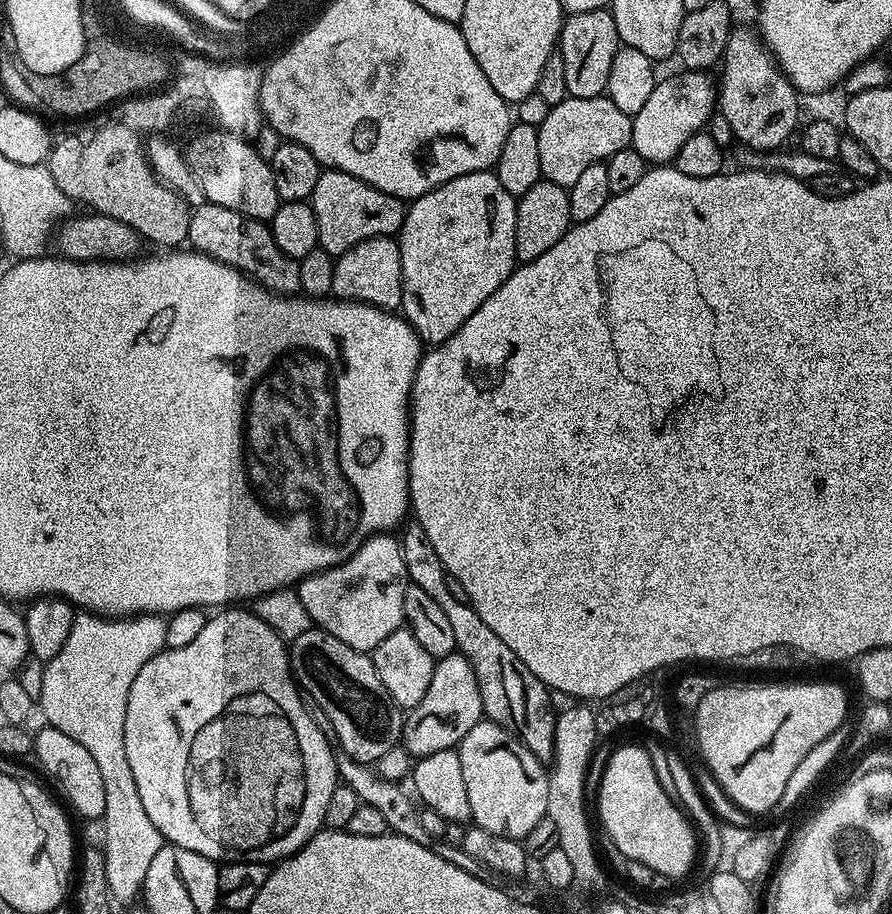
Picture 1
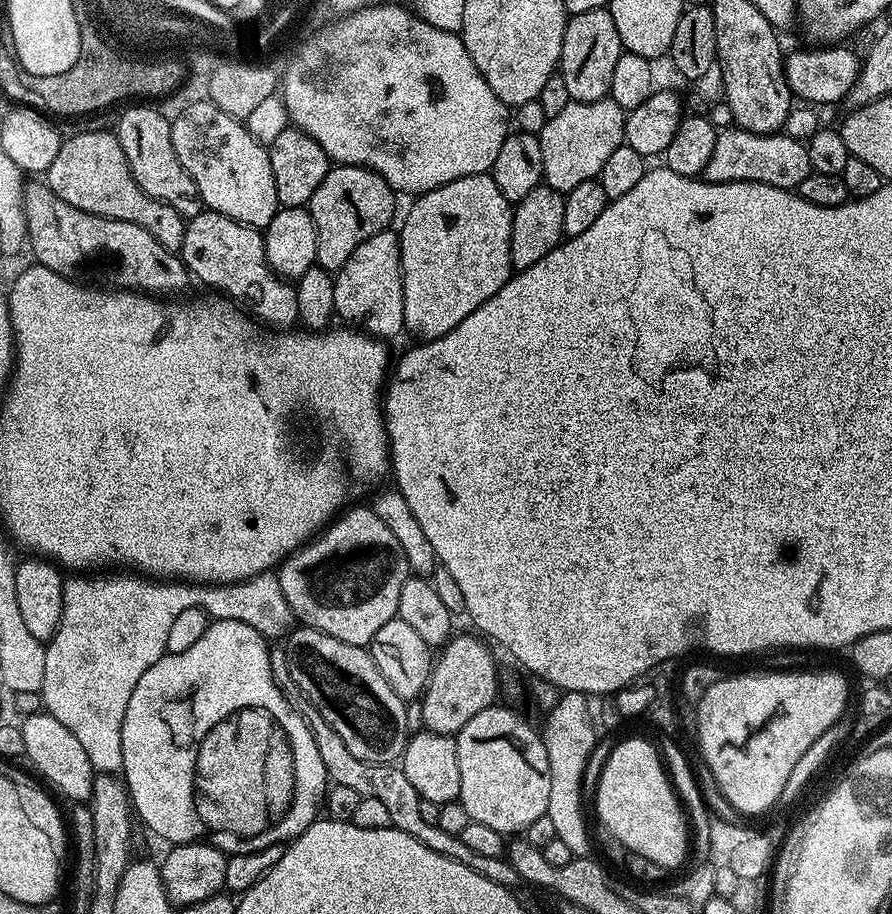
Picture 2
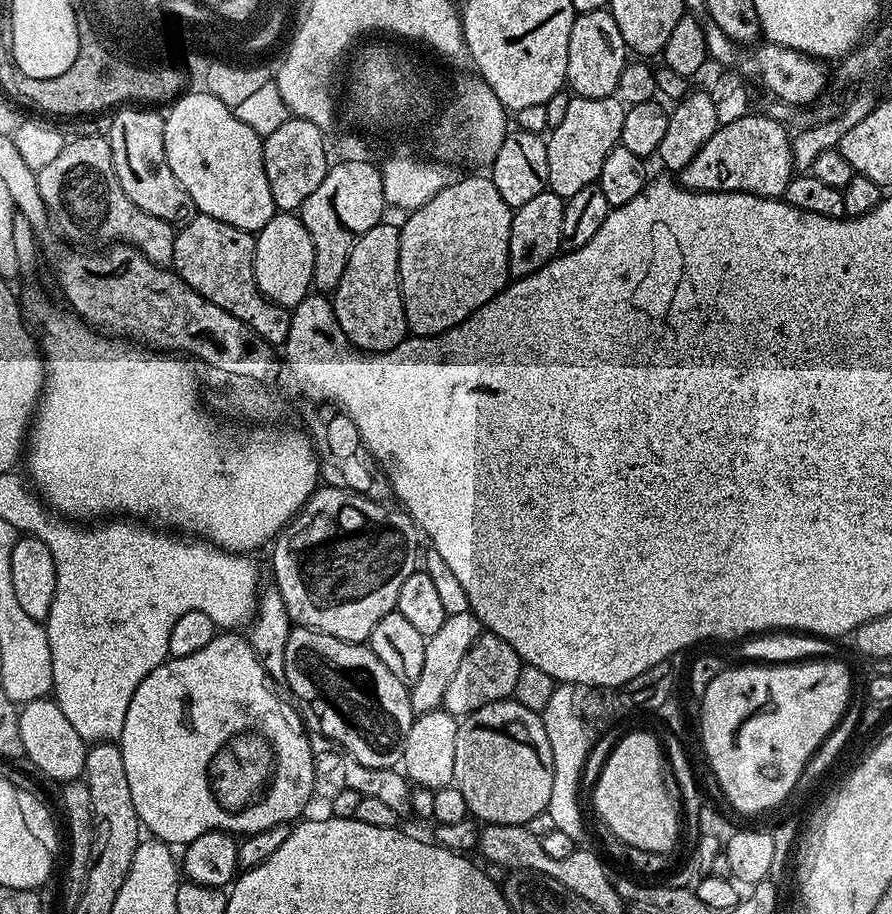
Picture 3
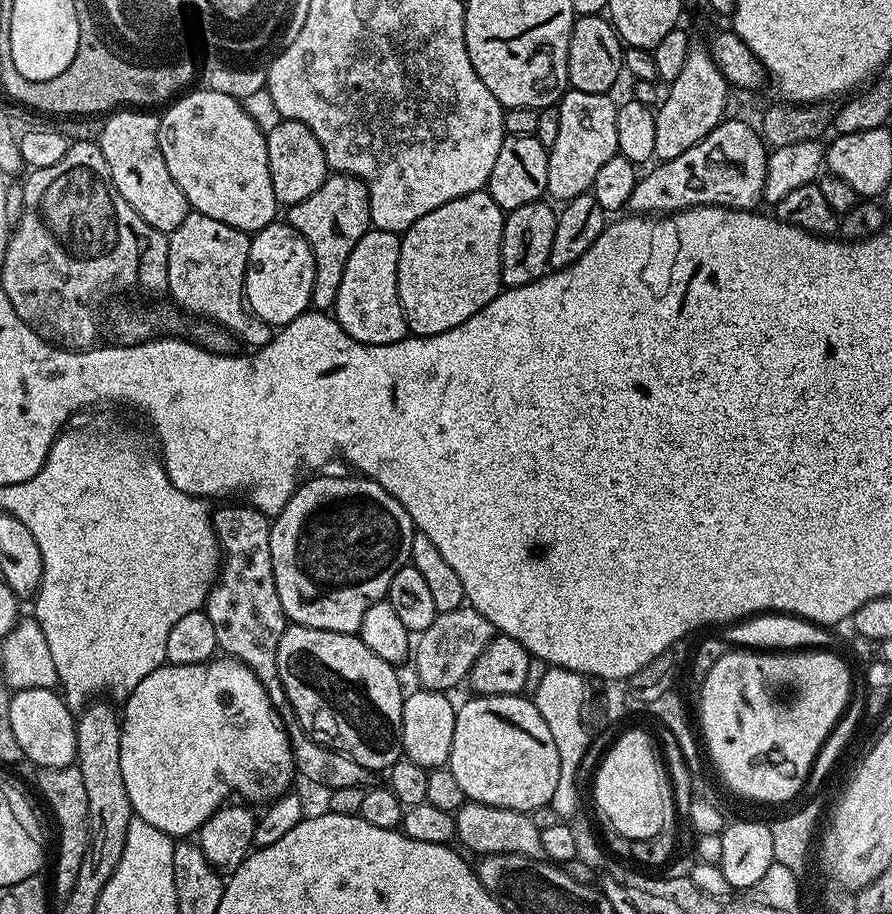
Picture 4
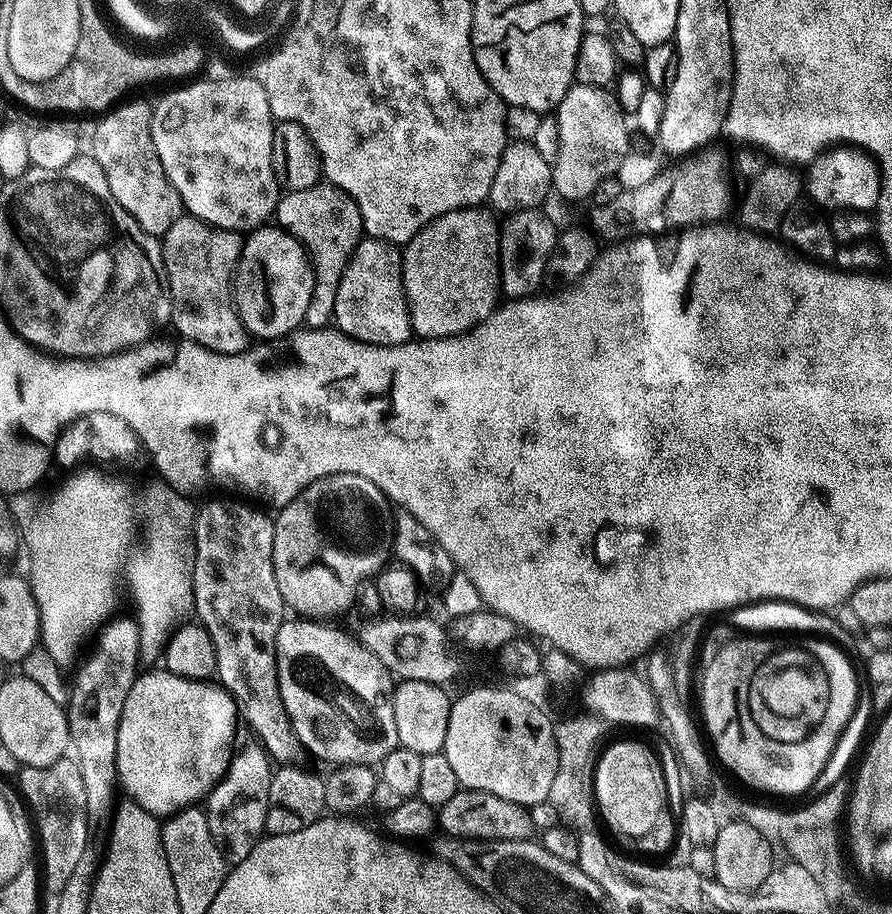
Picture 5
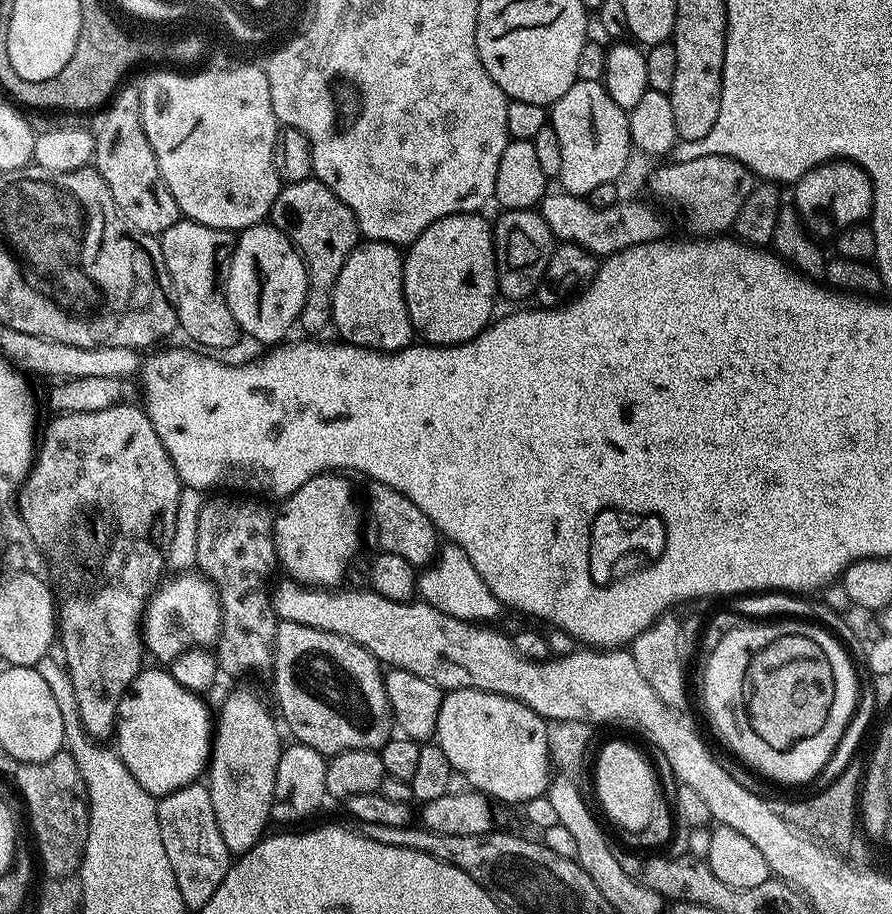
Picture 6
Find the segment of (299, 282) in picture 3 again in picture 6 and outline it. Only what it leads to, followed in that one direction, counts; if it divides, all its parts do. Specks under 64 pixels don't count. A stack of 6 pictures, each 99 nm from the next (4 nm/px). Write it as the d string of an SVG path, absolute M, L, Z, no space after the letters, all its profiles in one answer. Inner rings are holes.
M271 222L255 224L236 236L236 249L226 269L224 293L241 333L245 337L253 336L261 340L264 346L276 346L287 337L284 335L291 330L292 324L294 328L300 319L300 311L308 293L308 269L304 266L303 256L290 242L290 238L282 234L282 230L275 228Z

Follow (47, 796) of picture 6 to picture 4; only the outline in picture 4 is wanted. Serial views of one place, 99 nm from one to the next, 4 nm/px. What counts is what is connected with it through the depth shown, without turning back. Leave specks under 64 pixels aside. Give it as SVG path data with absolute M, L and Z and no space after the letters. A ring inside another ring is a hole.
M75 763L65 768L39 769L36 784L48 803L48 808L56 812L56 824L60 827L60 845L56 848L56 892L63 898L74 890L74 882L78 882L78 870L82 866L82 858L88 853L90 832L88 831L88 803L86 802L86 785L82 782L82 770Z

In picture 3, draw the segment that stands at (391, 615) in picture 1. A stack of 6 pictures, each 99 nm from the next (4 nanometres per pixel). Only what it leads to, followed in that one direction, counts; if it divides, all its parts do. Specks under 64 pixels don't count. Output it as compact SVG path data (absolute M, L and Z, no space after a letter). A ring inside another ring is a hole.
M320 486L292 521L285 524L271 545L272 576L293 625L342 638L342 642L362 644L386 614L396 611L402 582L418 570L418 529L403 507L392 506L388 502L366 498L361 492Z

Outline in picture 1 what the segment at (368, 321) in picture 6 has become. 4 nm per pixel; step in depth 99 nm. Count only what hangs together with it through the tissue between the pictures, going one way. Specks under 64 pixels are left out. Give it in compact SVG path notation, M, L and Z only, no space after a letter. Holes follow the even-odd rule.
M375 236L366 238L366 242L358 242L358 246L350 246L350 250L335 257L331 295L342 300L373 304L375 308L399 309L402 298L402 258L399 243L391 236Z

